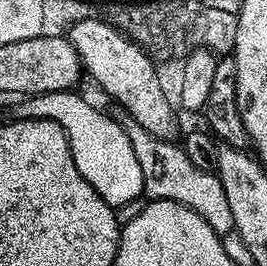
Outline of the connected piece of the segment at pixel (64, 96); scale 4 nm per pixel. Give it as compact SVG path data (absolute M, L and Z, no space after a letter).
M75 90L31 96L31 114L42 120L54 120L61 125L70 141L71 156L84 180L90 182L100 199L114 209L141 198L144 192L142 167L134 154L130 139L122 129L119 120L100 111Z

